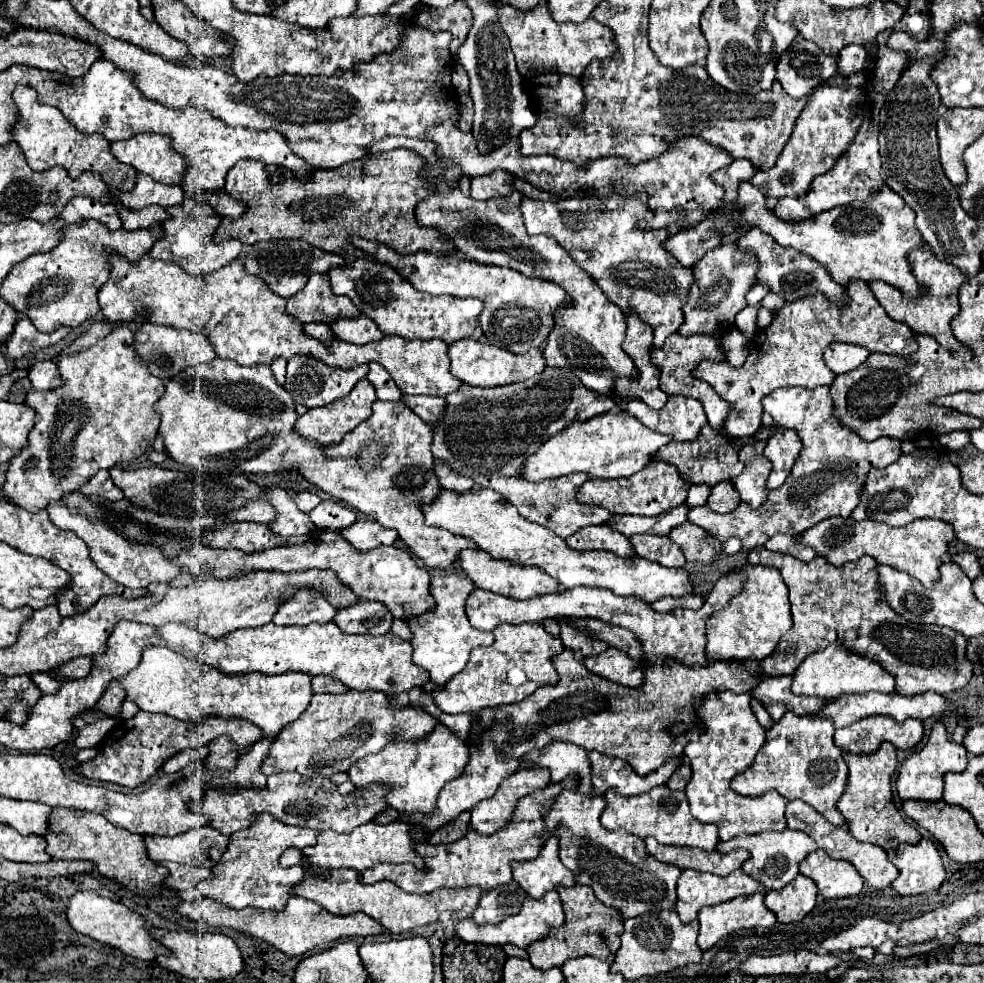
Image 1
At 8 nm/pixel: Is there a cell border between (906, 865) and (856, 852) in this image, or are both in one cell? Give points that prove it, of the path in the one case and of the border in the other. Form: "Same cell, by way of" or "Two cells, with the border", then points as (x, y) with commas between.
Two cells, with the border (888, 852), (887, 856), (889, 857), (889, 860), (897, 867), (897, 870), (899, 871), (898, 877), (894, 879), (894, 882), (891, 884), (891, 886)

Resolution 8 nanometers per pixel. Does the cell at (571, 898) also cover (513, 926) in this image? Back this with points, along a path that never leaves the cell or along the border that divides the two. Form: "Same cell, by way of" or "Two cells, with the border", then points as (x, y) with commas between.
Two cells, with the border (526, 949), (530, 943), (543, 939), (549, 930), (561, 927), (561, 924), (563, 924), (564, 912), (558, 890)

